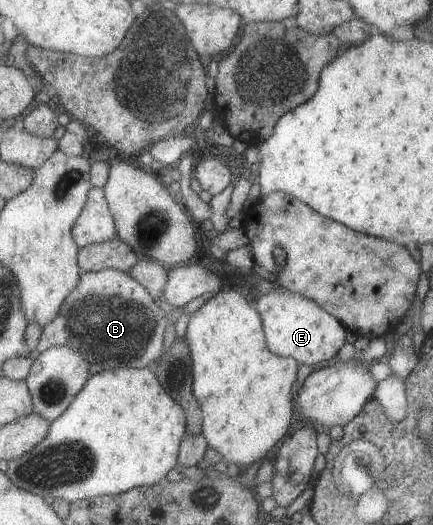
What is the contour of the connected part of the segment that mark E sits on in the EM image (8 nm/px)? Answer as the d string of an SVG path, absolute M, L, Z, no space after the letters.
M270 291L257 295L252 303L259 313L268 349L277 356L291 357L298 364L320 366L337 354L345 339L351 338L350 333L335 317L300 294L277 294Z

